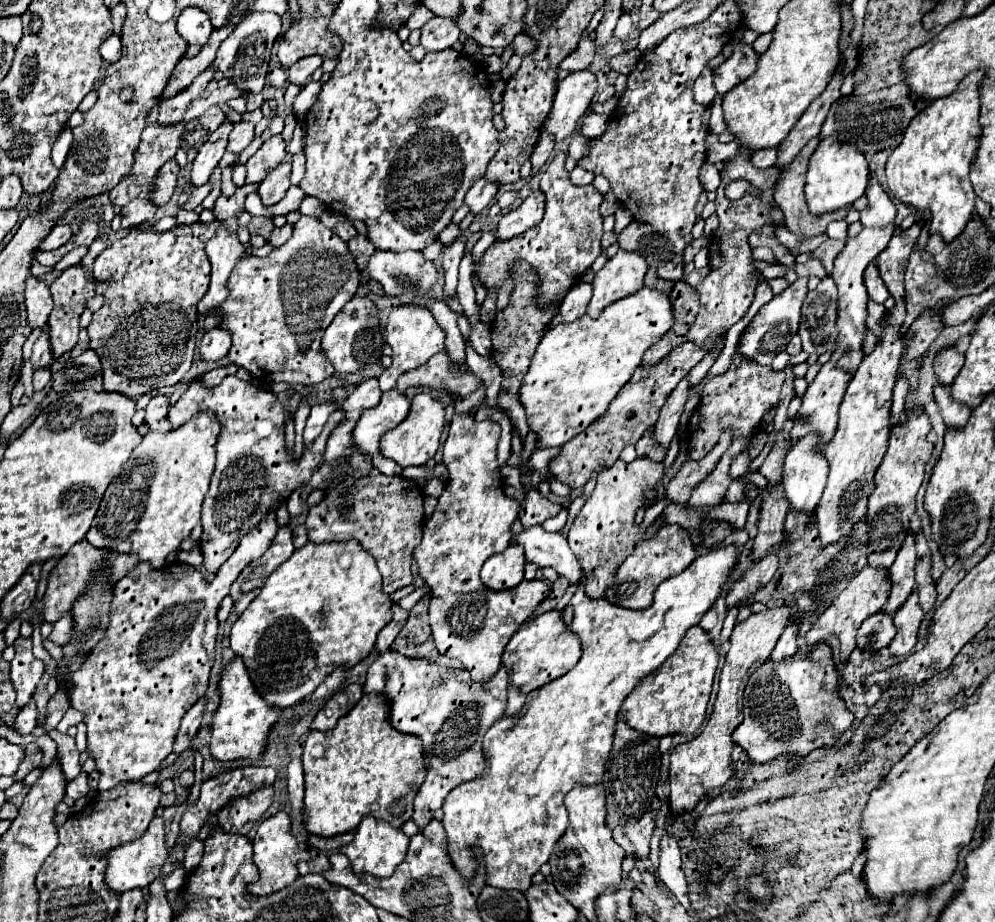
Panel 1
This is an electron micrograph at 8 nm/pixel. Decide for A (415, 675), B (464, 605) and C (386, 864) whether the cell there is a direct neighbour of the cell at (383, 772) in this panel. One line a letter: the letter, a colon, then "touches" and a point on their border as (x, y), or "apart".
A: touches (409, 734)
B: apart
C: touches (377, 818)

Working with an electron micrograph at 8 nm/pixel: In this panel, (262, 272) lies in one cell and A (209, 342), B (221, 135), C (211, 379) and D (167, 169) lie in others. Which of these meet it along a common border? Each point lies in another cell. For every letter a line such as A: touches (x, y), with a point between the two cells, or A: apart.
A: touches (230, 337)
B: apart
C: touches (244, 368)
D: apart

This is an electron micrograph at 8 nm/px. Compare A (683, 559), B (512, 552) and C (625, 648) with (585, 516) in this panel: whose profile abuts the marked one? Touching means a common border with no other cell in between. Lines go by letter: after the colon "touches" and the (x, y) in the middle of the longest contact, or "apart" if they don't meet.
A: touches (627, 556)
B: apart
C: touches (573, 553)

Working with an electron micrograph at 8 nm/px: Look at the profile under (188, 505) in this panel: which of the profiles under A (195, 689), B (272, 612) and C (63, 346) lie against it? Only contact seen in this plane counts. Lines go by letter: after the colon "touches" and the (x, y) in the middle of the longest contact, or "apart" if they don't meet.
A: touches (154, 566)
B: apart
C: apart

